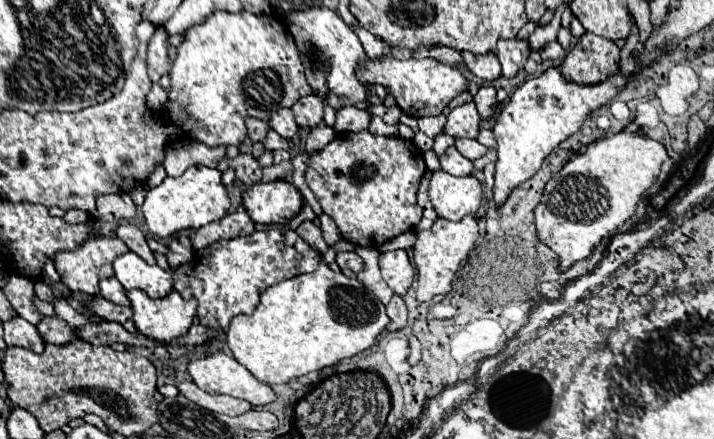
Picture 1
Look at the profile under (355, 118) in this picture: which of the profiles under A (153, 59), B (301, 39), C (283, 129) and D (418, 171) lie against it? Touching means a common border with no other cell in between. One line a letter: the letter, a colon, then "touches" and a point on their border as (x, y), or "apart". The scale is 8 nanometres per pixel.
A: apart
B: touches (345, 106)
C: apart
D: touches (352, 131)

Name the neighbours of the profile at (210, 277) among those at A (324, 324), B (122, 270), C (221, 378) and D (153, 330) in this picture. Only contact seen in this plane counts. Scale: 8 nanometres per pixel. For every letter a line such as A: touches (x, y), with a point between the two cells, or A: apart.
A: touches (269, 287)
B: touches (172, 280)
C: apart
D: touches (188, 298)

